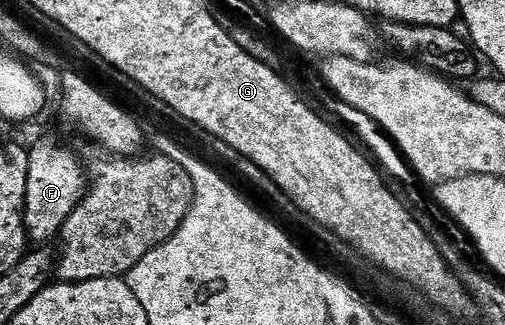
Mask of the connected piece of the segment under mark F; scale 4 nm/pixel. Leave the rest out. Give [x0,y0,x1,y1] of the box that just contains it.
[25,142,87,244]

